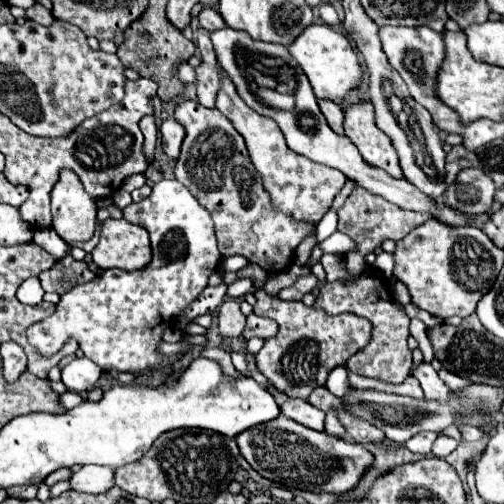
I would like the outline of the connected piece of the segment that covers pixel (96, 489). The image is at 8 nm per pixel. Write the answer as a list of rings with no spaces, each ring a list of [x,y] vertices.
[[[85,466],[69,478],[71,490],[87,492],[87,494],[101,494],[113,488],[113,470],[105,466]]]

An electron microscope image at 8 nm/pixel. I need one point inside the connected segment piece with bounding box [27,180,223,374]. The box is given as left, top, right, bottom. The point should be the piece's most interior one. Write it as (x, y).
(118, 319)

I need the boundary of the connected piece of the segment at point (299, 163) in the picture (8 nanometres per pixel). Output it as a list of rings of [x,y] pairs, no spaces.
[[[223,78],[223,86],[221,92],[217,94],[217,110],[221,110],[235,126],[235,130],[245,138],[249,156],[253,166],[257,168],[257,172],[263,178],[263,186],[267,190],[267,194],[271,196],[271,206],[275,212],[287,214],[299,222],[309,222],[309,224],[317,224],[323,214],[331,208],[333,198],[337,196],[337,192],[343,188],[343,184],[347,182],[347,178],[329,166],[317,164],[297,152],[293,152],[283,138],[281,128],[277,126],[277,122],[273,122],[267,116],[261,116],[257,112],[253,112],[253,108],[249,108],[235,92],[233,82],[227,78]]]

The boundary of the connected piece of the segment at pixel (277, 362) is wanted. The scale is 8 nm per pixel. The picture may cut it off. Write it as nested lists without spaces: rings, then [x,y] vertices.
[[[261,288],[255,290],[255,298],[257,304],[253,306],[253,312],[257,316],[273,318],[279,324],[277,336],[267,338],[255,356],[257,366],[275,388],[287,392],[291,398],[307,400],[313,388],[325,384],[331,368],[345,364],[371,340],[371,322],[351,312],[329,316],[303,302],[287,302],[279,296],[269,296]]]

